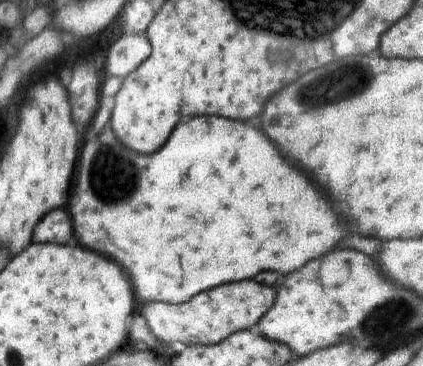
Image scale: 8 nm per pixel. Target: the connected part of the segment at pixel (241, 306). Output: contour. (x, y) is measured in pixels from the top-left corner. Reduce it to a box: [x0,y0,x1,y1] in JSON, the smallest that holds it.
[142,282,276,345]

